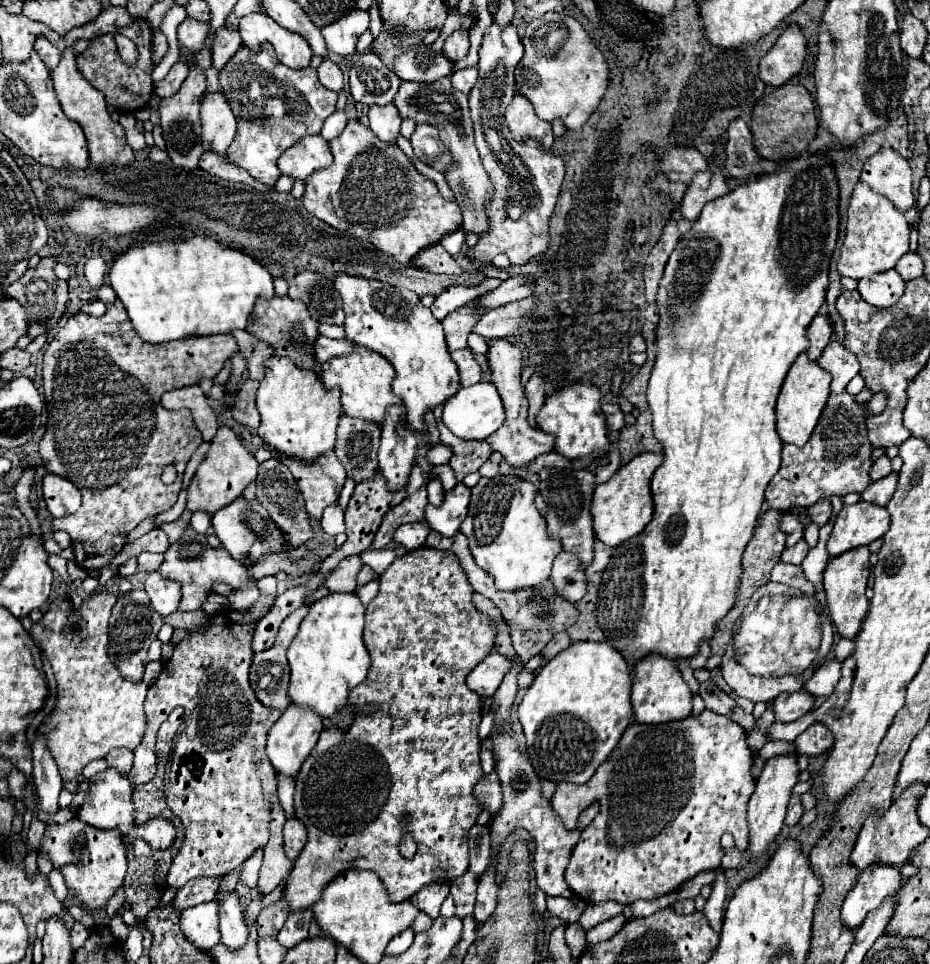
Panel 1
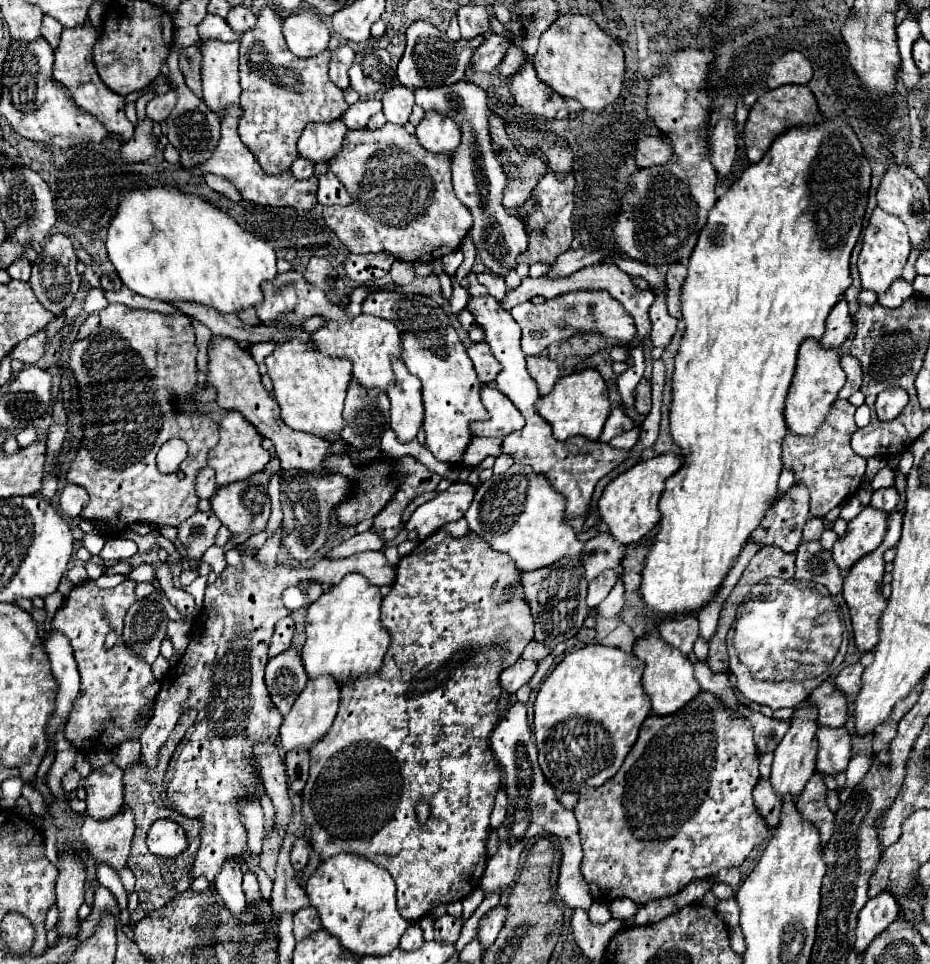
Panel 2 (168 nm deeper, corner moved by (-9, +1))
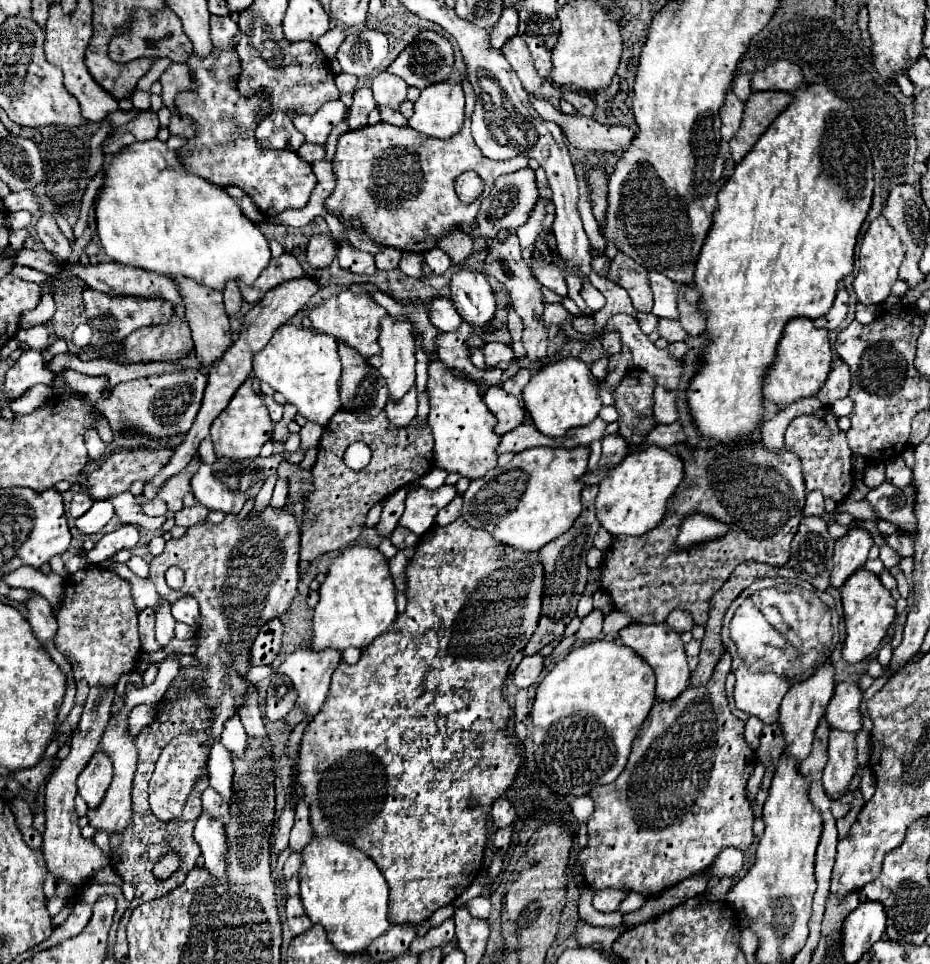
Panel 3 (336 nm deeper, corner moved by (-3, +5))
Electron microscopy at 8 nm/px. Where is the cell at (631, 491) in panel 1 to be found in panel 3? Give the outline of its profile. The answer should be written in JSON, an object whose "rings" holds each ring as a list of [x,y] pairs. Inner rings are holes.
{"rings":[[[649,446],[645,450],[639,450],[637,454],[627,454],[625,460],[599,482],[599,494],[595,498],[599,522],[613,536],[639,536],[651,532],[661,524],[667,510],[667,500],[675,494],[677,486],[683,482],[683,476],[683,460],[665,448]]]}

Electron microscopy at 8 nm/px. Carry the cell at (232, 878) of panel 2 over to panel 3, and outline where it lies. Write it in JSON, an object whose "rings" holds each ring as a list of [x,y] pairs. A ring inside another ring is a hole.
{"rings":[[[205,810],[197,818],[195,824],[195,842],[201,846],[201,854],[205,858],[205,868],[217,876],[225,878],[227,876],[227,864],[225,864],[225,834],[223,834],[223,824],[209,816]]]}

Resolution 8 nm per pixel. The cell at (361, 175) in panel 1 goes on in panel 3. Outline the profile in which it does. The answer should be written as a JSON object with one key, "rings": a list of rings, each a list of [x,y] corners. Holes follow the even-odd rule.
{"rings":[[[463,74],[461,84],[467,98],[465,120],[463,128],[449,140],[437,140],[409,126],[399,128],[385,122],[343,134],[333,158],[337,186],[325,202],[327,208],[339,210],[345,222],[359,218],[365,224],[365,232],[383,246],[421,254],[435,248],[437,240],[451,228],[473,224],[481,200],[489,196],[493,188],[493,180],[501,174],[525,168],[529,158],[515,156],[507,162],[495,162],[481,154],[471,136],[475,94],[467,74]],[[467,170],[477,172],[485,182],[484,193],[473,204],[463,204],[455,194],[455,180]]]}

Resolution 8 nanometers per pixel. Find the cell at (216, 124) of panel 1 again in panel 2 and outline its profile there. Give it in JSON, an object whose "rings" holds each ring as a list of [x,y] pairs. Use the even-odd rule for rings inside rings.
{"rings":[[[201,42],[203,48],[203,102],[219,118],[225,108],[239,104],[241,86],[237,76],[239,42]]]}

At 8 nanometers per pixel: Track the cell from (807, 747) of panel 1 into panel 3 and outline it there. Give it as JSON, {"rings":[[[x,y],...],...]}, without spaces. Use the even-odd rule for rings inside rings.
{"rings":[[[831,730],[829,762],[823,770],[823,788],[831,800],[839,800],[849,790],[849,782],[857,770],[855,734]]]}

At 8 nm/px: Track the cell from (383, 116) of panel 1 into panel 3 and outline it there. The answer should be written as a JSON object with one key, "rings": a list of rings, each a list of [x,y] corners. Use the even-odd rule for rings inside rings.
{"rings":[[[379,72],[373,76],[371,82],[373,96],[379,106],[389,106],[389,108],[399,108],[399,104],[407,98],[407,84],[405,80],[389,74],[389,72]]]}

